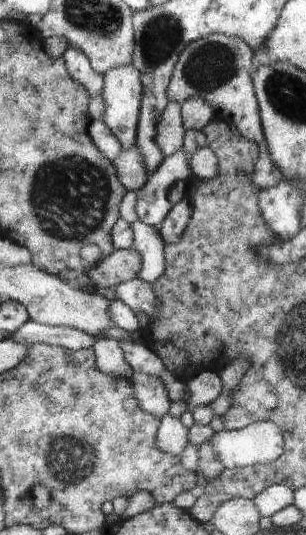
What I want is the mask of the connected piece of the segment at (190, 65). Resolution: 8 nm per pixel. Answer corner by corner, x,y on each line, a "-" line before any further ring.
216,32
186,46
176,64
167,94
170,101
180,103
196,96
204,98
216,111
214,120
225,122
246,140
259,145
260,158
255,165
253,182
261,191
280,185
285,177
270,155
252,79
254,69
255,53
248,43
239,37

